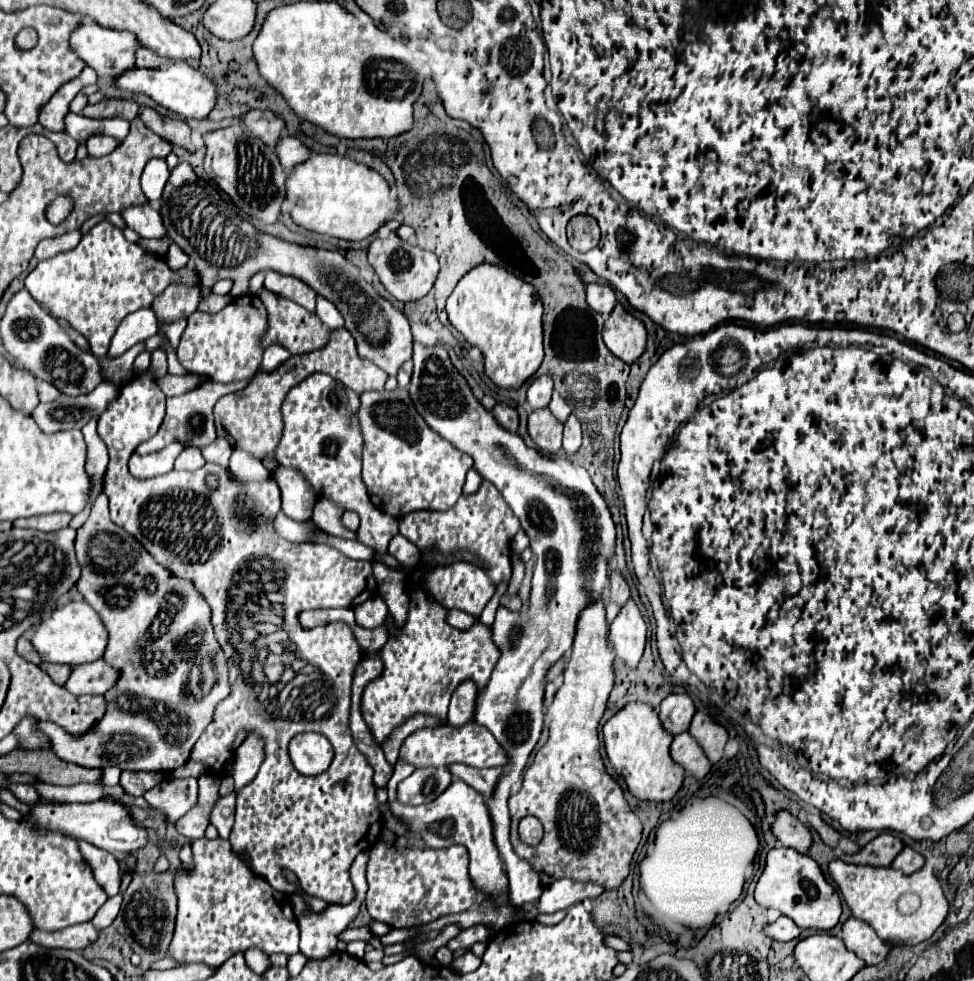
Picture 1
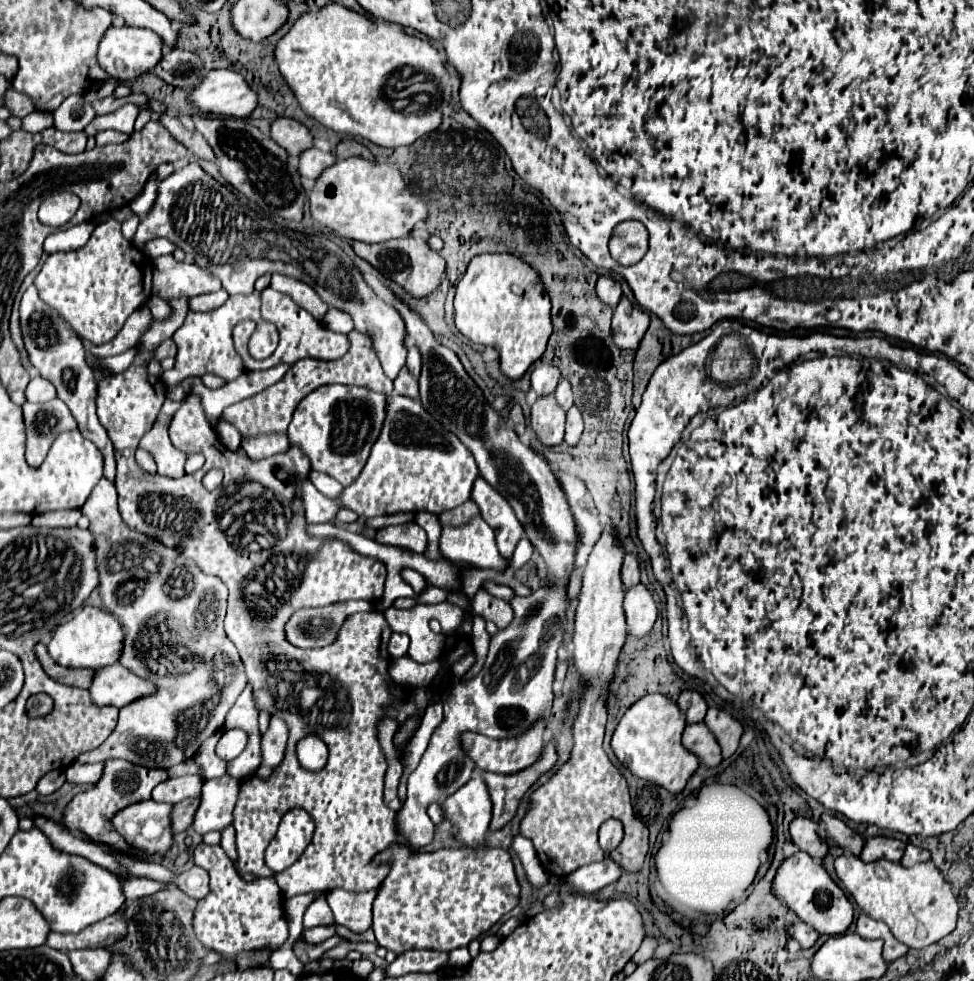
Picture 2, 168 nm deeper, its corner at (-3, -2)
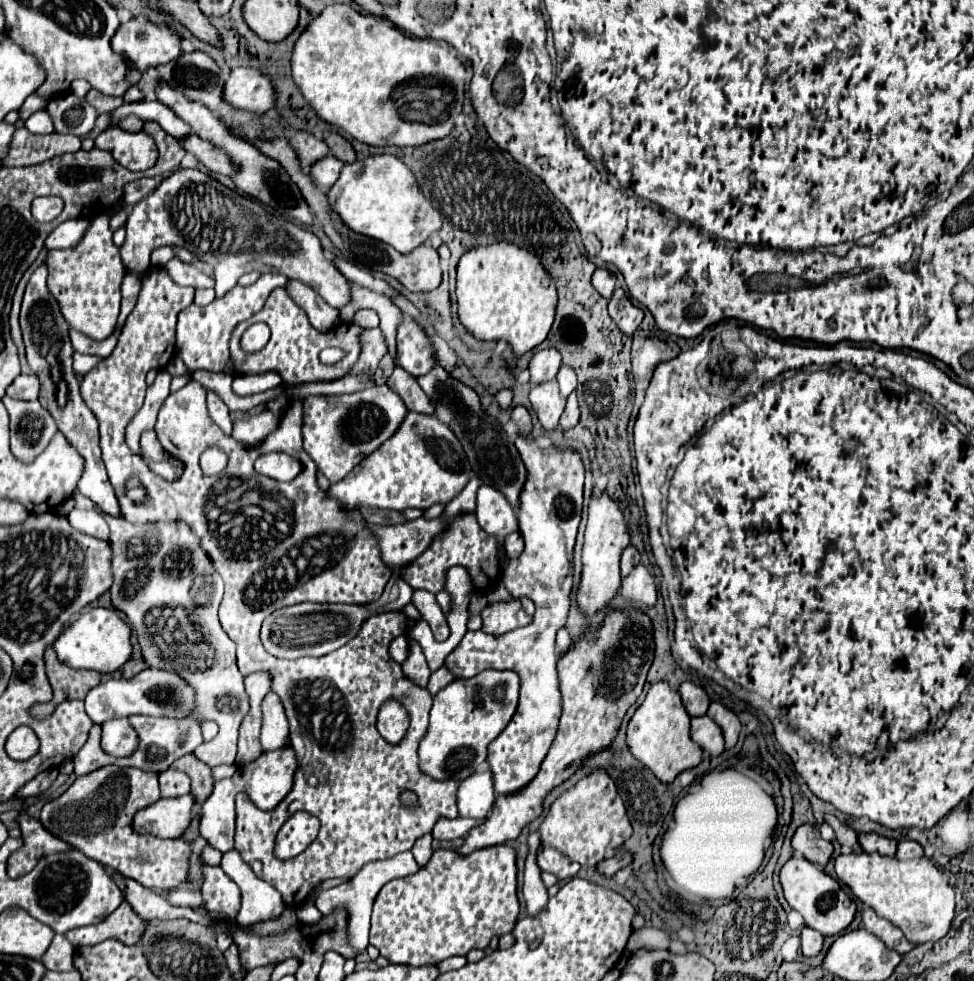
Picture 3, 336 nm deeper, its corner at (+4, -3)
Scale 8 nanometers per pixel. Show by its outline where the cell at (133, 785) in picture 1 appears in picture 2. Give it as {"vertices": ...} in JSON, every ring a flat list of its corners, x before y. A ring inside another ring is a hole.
{"vertices":[[110,760,106,762,106,770,102,774,102,780,88,792,82,792,78,794,64,810,64,824,68,826,68,830,74,830,74,832,82,832,86,834,88,838,96,840,96,842,104,842,104,844,110,844,112,848,120,850,120,852,130,852,134,856,144,856,142,852,138,850,132,850,122,838,120,834,114,832,112,824,110,824,110,810,116,812,116,810,122,810,134,802,142,802,142,800,148,800,150,798,150,792,154,786,158,786,160,782,164,782,168,778,166,770,162,768,144,768,144,766,136,766,136,764,130,764,126,760]]}

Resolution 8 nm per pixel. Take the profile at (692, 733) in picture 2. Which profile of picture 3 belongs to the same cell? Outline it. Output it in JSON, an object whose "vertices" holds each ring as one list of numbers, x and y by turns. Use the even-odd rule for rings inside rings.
{"vertices":[[707,715,691,719,691,739,695,739,695,743,699,743,703,747,703,751,711,757,721,755,725,749,723,731]]}

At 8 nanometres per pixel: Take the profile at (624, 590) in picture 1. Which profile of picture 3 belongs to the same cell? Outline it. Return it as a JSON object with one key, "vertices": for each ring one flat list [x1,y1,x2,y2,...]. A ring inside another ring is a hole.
{"vertices":[[627,545,621,555,621,577,627,577,629,571,639,563,639,559,641,559,641,555,635,549,635,545]]}

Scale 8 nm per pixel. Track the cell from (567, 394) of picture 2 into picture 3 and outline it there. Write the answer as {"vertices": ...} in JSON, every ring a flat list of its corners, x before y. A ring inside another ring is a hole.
{"vertices":[[561,365,559,373,557,373,557,381,559,381,559,387,561,387,561,395,567,397,577,387,575,369,573,367,567,367,567,365]]}

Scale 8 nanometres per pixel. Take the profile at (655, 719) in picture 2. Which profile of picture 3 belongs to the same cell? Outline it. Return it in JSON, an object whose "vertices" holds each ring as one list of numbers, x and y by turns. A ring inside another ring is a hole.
{"vertices":[[665,681,651,685,645,701,629,721,627,745,633,757,637,757,645,767,649,767,663,783,671,783,681,771,697,767,701,763,703,749,691,739,689,721,691,717,681,703,679,691,669,687,669,683]]}

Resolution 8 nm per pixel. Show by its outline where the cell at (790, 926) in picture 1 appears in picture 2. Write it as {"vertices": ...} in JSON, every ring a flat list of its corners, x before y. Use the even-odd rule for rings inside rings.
{"vertices":[[794,922,794,932,790,936,800,944,800,948,810,948,818,940,818,932,812,926,806,926,804,922]]}

